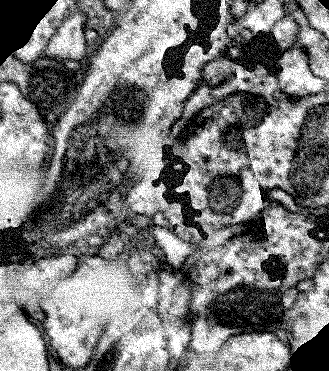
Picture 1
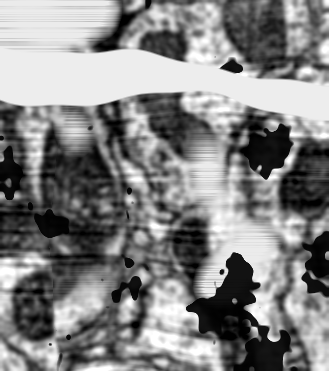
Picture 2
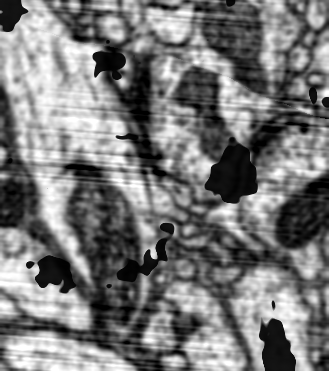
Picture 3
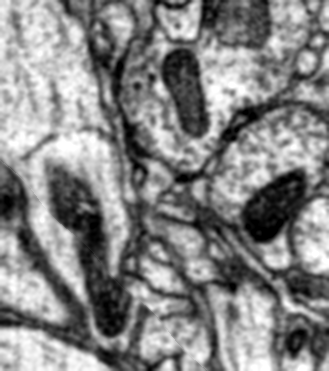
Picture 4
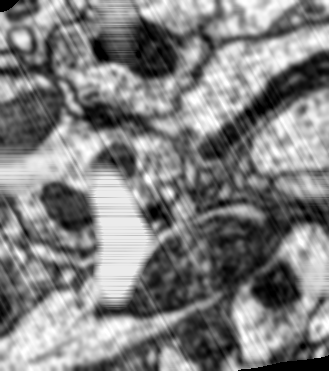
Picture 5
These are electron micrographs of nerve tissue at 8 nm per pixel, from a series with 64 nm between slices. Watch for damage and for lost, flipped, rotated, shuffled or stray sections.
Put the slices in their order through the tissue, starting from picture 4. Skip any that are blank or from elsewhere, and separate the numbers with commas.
4, 3, 1, 5, 2

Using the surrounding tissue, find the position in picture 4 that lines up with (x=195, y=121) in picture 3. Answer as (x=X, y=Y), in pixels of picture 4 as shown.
(x=170, y=102)

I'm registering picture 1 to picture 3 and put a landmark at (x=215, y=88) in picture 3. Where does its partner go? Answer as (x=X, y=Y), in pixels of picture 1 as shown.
(x=260, y=128)

